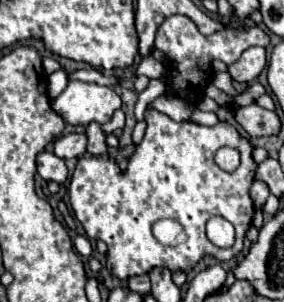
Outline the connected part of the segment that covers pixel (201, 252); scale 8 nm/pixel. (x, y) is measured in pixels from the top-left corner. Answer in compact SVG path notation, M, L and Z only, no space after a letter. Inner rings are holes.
M148 108L146 134L144 134L144 140L136 146L134 154L128 158L128 168L122 172L116 160L112 158L90 156L90 158L78 160L72 182L70 182L70 204L76 218L84 226L86 236L90 240L106 242L108 246L106 268L110 270L112 276L126 280L132 276L148 274L156 266L168 268L170 272L178 272L178 270L190 272L200 262L202 256L210 254L216 260L226 262L226 260L236 258L242 252L244 236L254 216L254 204L248 194L254 182L254 174L256 174L256 162L252 158L252 144L246 138L242 138L234 126L226 122L220 122L216 126L200 126L190 120L174 122L166 114L154 108ZM222 146L230 146L240 152L242 162L232 174L222 172L214 162L214 154ZM210 216L222 216L236 228L234 246L218 248L206 238L206 222Z

